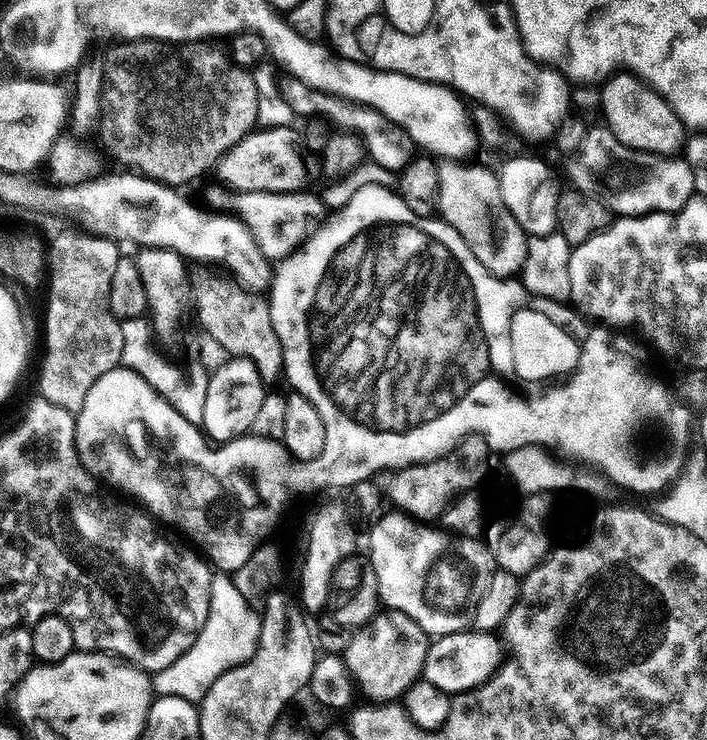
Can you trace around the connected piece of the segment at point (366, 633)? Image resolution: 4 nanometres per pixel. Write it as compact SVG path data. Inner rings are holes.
M381 611L369 624L355 629L350 646L344 652L344 664L352 676L355 687L368 695L372 702L396 702L404 691L421 679L430 637L418 626L414 618L401 612Z

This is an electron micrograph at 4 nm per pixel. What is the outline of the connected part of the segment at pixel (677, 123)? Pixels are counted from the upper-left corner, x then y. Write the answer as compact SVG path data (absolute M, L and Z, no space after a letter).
M621 70L603 81L601 88L604 88L600 92L600 108L604 111L602 120L619 142L634 150L660 156L679 153L685 147L686 129L678 114L674 114L669 104L639 76Z

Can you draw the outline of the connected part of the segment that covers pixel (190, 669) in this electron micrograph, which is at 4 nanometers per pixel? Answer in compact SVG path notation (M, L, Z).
M216 574L210 586L210 610L198 638L170 666L151 677L152 691L156 696L177 696L183 700L199 702L214 686L222 674L246 662L254 654L260 637L261 613L256 612L249 600L238 592L238 586L228 574Z

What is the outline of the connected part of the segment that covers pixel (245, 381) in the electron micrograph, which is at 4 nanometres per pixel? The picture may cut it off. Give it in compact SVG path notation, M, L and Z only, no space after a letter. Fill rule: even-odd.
M228 358L217 372L208 377L203 431L212 442L225 442L245 435L255 425L258 410L266 407L261 369L247 358Z

